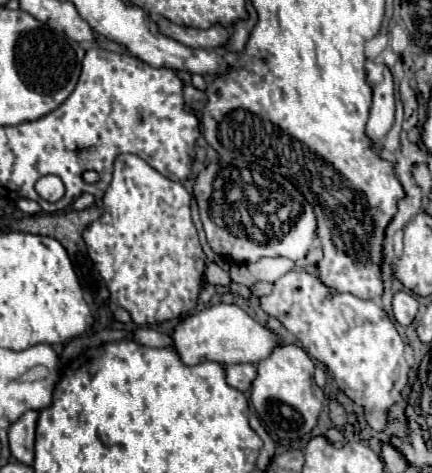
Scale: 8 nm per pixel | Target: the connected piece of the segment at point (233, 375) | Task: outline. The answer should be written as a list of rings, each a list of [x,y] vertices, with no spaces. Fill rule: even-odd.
[[[241,363],[241,365],[227,365],[227,383],[239,391],[249,391],[253,379],[257,377],[257,367],[251,363]]]

